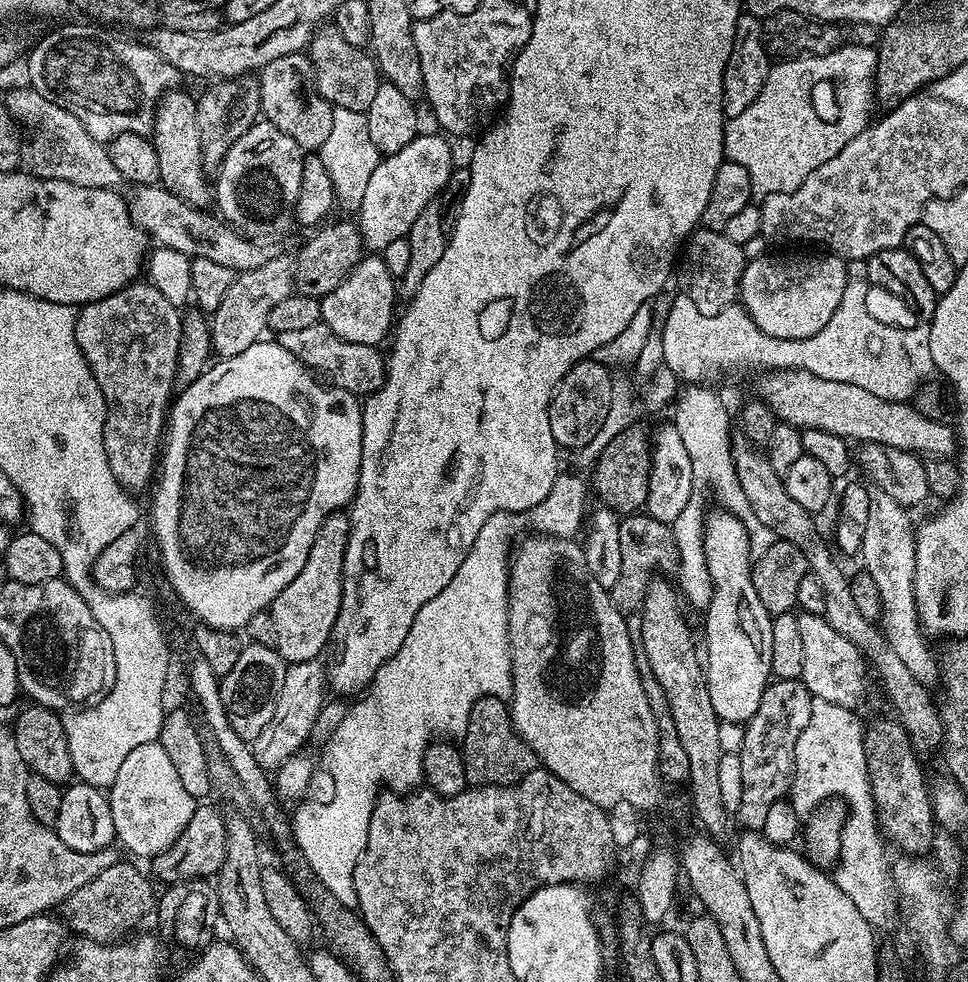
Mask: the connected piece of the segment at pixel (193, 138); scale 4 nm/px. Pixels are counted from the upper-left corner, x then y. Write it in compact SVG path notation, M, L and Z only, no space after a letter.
M173 90L167 93L156 108L150 139L158 154L159 183L170 194L177 195L190 206L207 209L213 203L214 188L202 158L202 138L198 134L196 113L197 97L180 91Z

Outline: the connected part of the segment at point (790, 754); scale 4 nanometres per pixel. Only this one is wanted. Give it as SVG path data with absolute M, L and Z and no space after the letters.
M773 679L762 694L762 702L758 702L758 710L743 725L738 755L740 755L740 820L748 830L763 829L766 813L774 802L785 799L791 790L795 778L794 746L802 730L806 729L810 720L813 697L806 690L801 679Z

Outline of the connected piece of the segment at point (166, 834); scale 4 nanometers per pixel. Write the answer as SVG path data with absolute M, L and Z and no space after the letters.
M158 742L137 746L122 761L118 778L114 778L106 795L114 814L114 830L119 847L147 858L155 858L173 844L178 834L186 830L186 822L190 822L198 806L196 799L186 794L185 787L178 780L174 762L170 762L169 755Z

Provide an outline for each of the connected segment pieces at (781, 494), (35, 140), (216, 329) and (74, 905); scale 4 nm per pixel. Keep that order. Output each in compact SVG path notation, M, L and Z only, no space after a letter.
M736 434L732 437L732 457L738 474L738 484L742 486L742 494L746 494L747 511L764 528L772 528L772 536L781 540L789 540L806 554L811 575L822 582L822 590L826 590L826 610L823 616L842 638L854 642L854 646L865 656L868 666L878 679L884 683L884 692L892 699L896 707L895 715L899 723L903 724L908 732L908 739L917 753L932 752L941 747L944 731L940 722L940 714L932 696L925 685L915 680L910 674L909 667L902 662L893 647L887 642L881 629L873 621L862 618L858 605L854 603L854 594L849 577L844 577L840 564L836 561L837 553L824 545L822 537L816 533L816 524L813 513L802 510L790 494L786 494L784 477L774 474L774 466L770 466L767 455L757 445L753 444L747 436Z
M28 86L10 93L6 97L6 103L13 121L21 129L28 128L28 144L26 140L22 152L25 157L28 155L27 167L31 175L41 176L43 180L74 182L74 186L114 189L121 187L118 166L110 162L107 147L101 141L95 140L86 130L86 126L82 126L82 122L74 118L74 114L70 114L70 110L42 98L38 90Z
M273 254L266 262L262 262L262 266L254 266L254 270L237 272L226 298L222 298L218 310L210 313L212 349L215 355L223 358L242 354L242 350L250 350L250 346L259 344L269 331L270 310L274 310L278 302L290 298L295 287L296 266L291 255L288 257Z
M117 860L113 866L102 870L98 877L80 886L74 894L67 897L60 906L60 914L65 925L79 937L84 936L100 944L113 943L122 934L130 931L156 906L156 892L153 881L132 864Z

